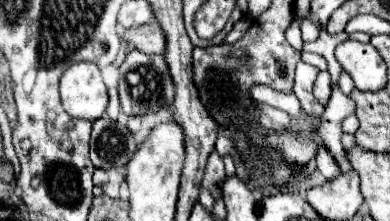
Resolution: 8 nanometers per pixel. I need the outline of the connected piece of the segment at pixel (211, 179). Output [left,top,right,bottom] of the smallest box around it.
[202,150,226,200]

